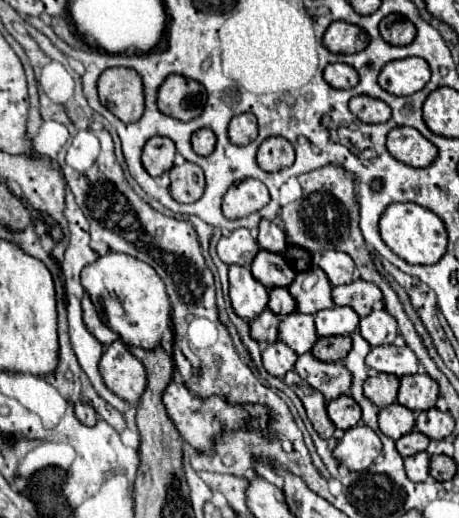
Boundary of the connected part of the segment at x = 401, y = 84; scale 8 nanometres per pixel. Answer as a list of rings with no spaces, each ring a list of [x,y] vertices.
[[[409,56],[385,64],[379,74],[379,86],[395,96],[409,96],[421,90],[431,78],[429,64],[423,58]]]

